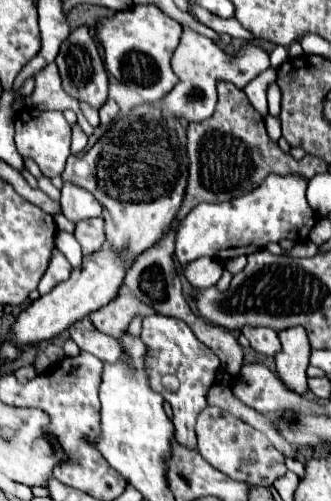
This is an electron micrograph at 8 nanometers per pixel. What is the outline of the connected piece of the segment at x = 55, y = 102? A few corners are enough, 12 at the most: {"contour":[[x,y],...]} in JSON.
{"contour":[[54,62],[36,72],[26,98],[38,110],[73,110],[85,134],[94,128],[79,102],[62,90]]}

